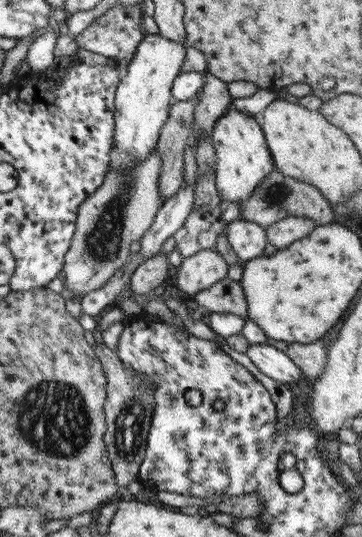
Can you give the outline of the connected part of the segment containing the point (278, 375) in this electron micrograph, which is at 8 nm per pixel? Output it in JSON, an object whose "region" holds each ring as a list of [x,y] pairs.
{"region":[[[250,344],[247,347],[246,355],[249,360],[269,376],[271,380],[289,384],[301,378],[302,373],[296,364],[282,351],[279,346],[265,344]]]}

